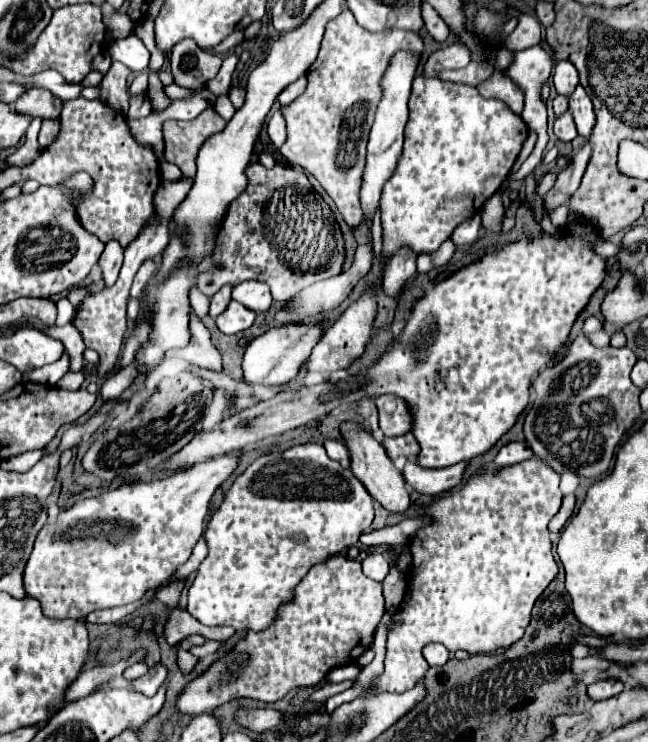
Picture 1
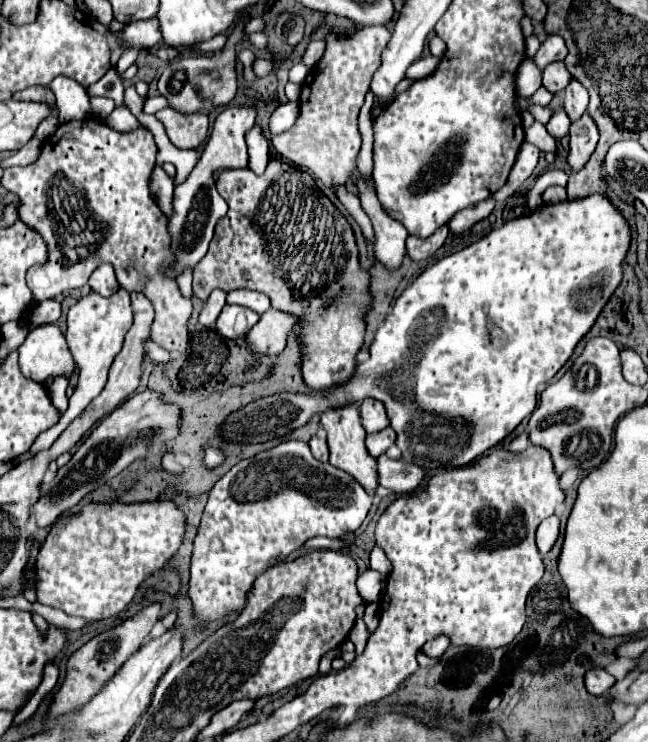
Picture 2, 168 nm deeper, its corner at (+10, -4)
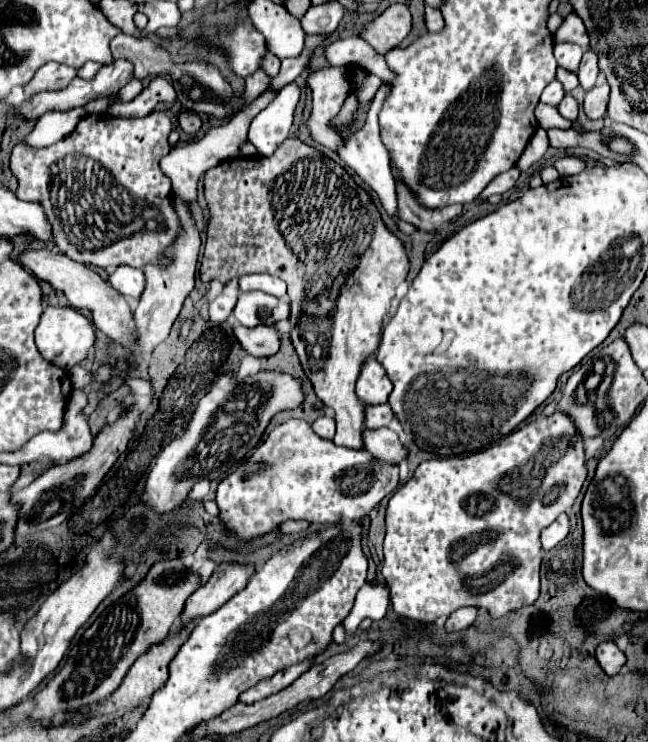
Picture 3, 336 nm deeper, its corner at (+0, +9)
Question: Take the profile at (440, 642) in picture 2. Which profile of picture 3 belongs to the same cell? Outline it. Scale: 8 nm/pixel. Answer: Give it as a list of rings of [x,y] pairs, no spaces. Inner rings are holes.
[[[464,607],[460,611],[454,611],[448,617],[448,621],[444,623],[444,629],[448,633],[452,633],[452,631],[464,631],[464,629],[468,629],[472,625],[474,619],[476,619],[476,607]]]

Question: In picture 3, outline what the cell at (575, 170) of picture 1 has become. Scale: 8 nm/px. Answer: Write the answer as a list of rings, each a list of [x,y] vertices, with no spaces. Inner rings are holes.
[[[600,73],[596,87],[592,91],[588,91],[584,97],[584,113],[588,119],[604,119],[606,117],[608,95],[610,95],[610,87],[608,87],[604,75]]]

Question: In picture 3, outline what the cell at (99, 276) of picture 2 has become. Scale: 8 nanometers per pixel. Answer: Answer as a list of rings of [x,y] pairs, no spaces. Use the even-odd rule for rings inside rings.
[[[120,265],[108,275],[108,283],[118,293],[138,299],[140,293],[144,291],[144,273],[142,273],[142,269],[136,269],[130,265]]]

